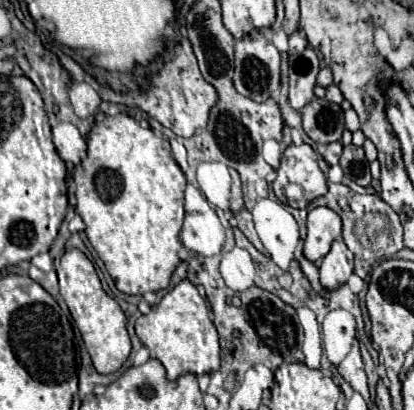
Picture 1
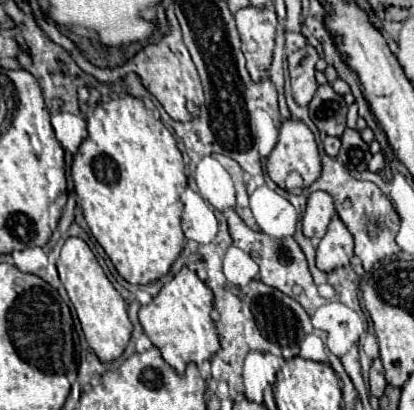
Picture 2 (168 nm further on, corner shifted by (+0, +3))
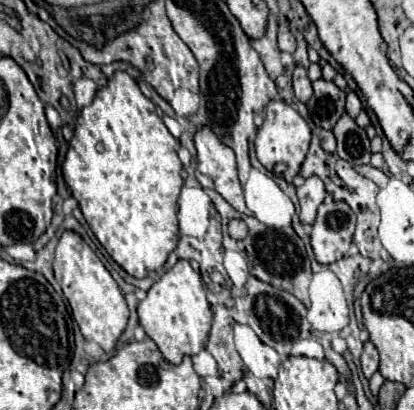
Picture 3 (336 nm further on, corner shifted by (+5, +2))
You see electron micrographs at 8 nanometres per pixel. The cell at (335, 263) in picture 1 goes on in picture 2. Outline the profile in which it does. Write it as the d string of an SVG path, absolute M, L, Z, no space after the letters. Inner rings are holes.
M335 215L333 221L329 223L327 235L319 241L317 267L325 273L331 273L337 267L349 265L351 257L353 257L353 237L349 235L341 219L337 219Z

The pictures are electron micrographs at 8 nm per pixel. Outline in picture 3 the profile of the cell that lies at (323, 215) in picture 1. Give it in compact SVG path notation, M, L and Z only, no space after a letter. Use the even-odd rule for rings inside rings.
M318 176L306 178L302 184L296 186L296 194L300 200L300 220L302 224L312 224L316 218L316 208L324 202L326 190Z

